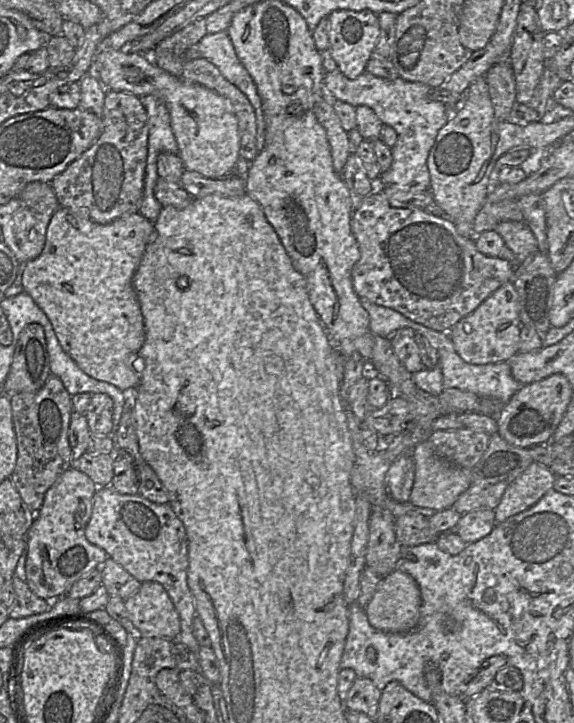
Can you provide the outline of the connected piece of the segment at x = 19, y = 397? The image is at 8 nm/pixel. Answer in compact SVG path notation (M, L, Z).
M51 374L36 392L20 392L10 397L17 441L17 461L10 479L22 500L36 513L45 493L72 466L69 426L73 413L72 396L62 381Z

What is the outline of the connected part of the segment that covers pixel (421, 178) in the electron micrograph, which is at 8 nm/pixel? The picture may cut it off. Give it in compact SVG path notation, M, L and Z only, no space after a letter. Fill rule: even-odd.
M339 69L332 72L326 72L324 75L325 95L331 95L332 99L346 102L354 107L364 105L371 108L383 125L388 125L397 133L397 140L391 153L393 157L392 164L387 171L381 173L379 179L382 185L409 187L411 192L422 192L430 188L430 173L427 166L427 159L439 130L449 120L448 109L444 103L430 99L432 90L426 84L420 82L408 81L400 76L394 80L388 80L377 77L365 70L355 79L348 79Z

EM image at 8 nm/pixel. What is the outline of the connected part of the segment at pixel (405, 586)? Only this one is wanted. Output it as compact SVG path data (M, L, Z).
M396 568L382 578L365 610L369 623L376 629L388 633L408 633L419 622L421 593L415 579Z

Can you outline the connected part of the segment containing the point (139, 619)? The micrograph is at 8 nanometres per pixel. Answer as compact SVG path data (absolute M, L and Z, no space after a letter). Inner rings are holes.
M143 582L139 590L124 601L128 617L139 636L176 641L181 632L180 617L165 588L157 582Z

